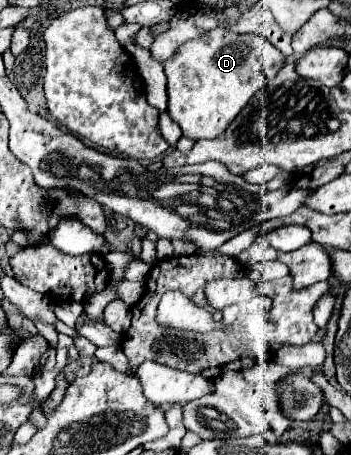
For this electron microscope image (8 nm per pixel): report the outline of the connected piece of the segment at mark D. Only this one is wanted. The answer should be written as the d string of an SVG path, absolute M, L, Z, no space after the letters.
M229 29L207 31L201 39L189 41L165 61L169 115L189 139L215 139L239 115L247 101L285 65L285 55L259 35L239 35Z

